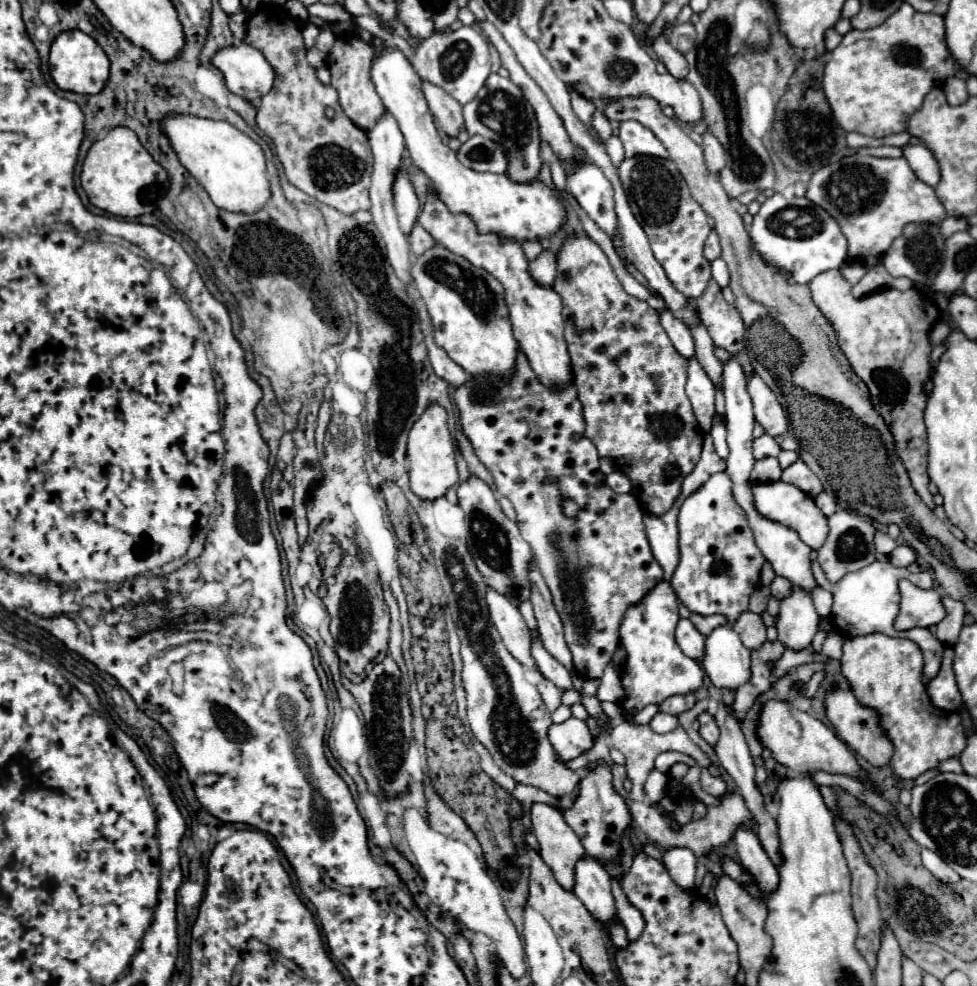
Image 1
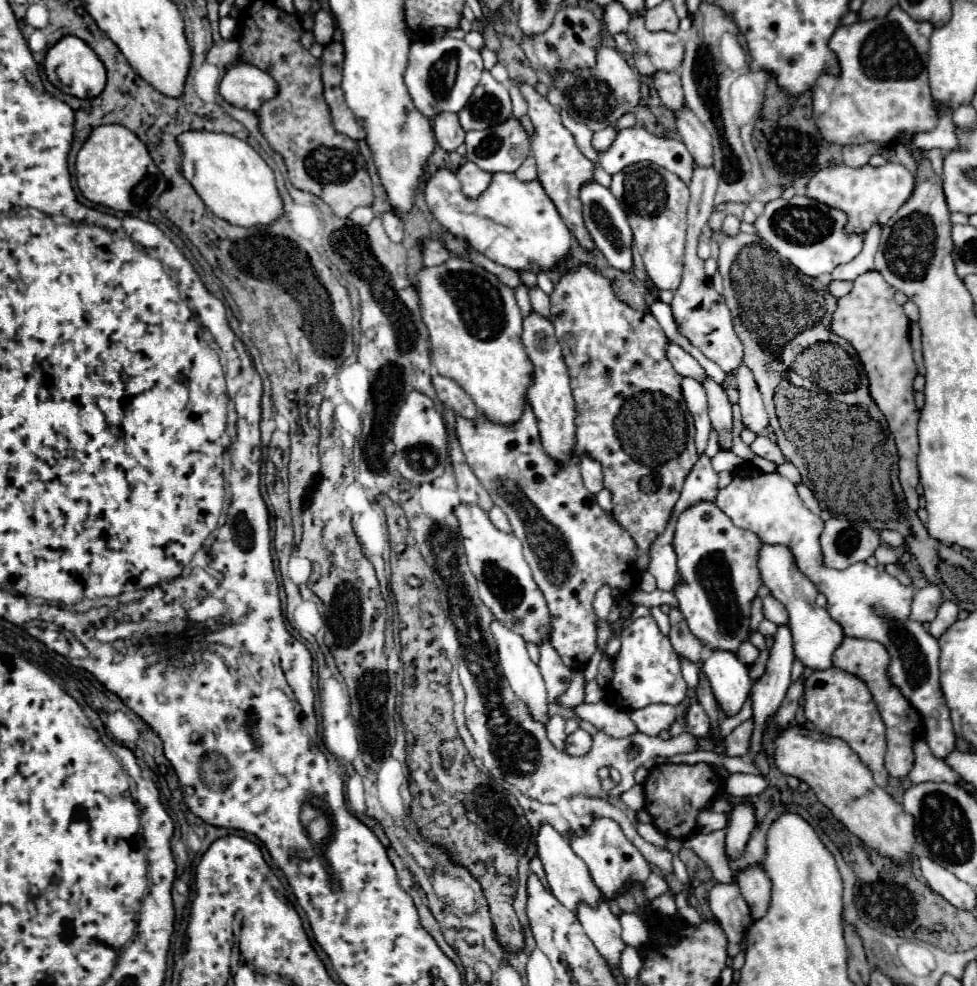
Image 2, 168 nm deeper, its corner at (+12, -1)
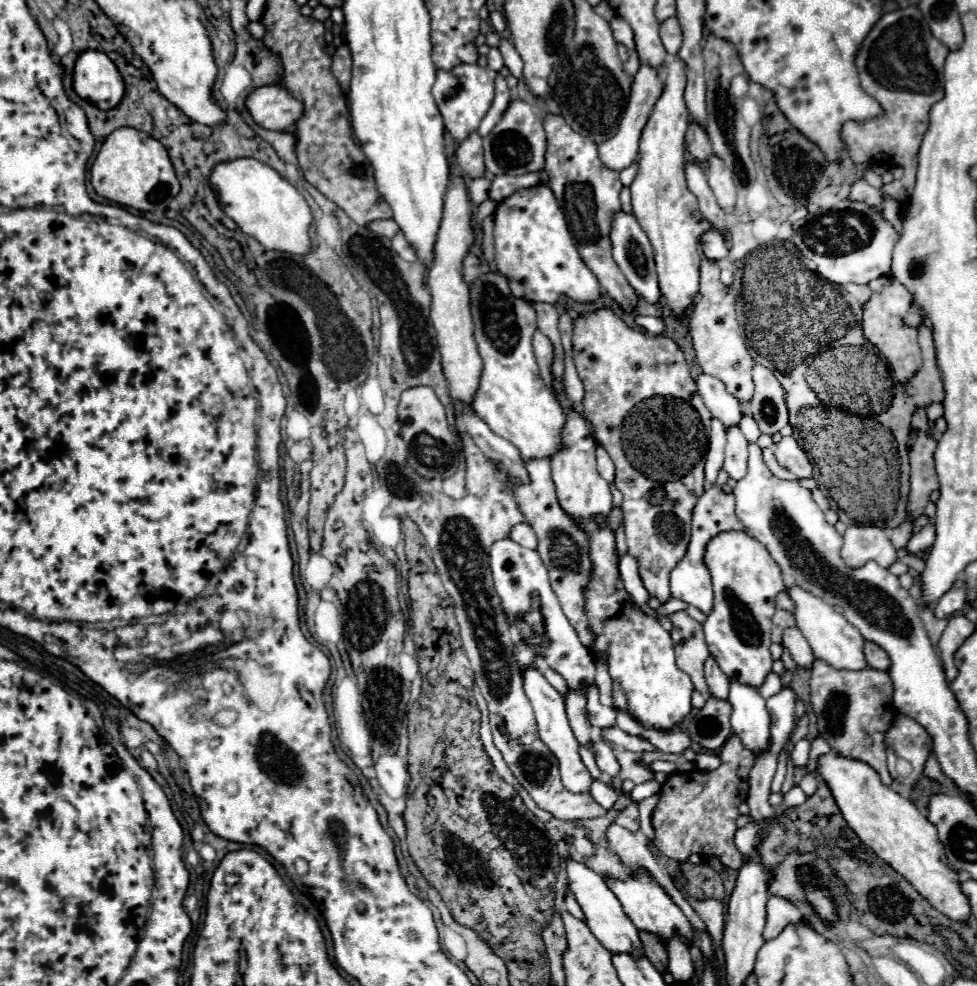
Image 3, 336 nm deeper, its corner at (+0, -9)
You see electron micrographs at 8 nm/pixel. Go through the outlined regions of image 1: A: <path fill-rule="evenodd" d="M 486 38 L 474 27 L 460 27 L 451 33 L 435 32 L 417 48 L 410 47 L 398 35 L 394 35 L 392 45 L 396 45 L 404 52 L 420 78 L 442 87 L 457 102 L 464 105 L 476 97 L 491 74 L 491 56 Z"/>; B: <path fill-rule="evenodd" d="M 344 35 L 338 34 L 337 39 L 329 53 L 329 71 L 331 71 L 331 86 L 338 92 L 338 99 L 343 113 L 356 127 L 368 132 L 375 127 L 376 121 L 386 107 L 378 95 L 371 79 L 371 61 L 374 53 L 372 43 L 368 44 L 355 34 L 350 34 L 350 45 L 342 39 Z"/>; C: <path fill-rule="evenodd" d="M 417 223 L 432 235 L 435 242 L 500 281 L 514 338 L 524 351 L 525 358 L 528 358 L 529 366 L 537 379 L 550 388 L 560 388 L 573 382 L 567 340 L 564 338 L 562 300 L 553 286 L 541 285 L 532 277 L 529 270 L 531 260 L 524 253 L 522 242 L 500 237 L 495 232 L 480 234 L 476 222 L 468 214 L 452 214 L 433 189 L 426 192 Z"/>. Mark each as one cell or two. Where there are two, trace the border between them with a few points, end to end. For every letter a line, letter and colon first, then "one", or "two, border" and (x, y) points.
A: one
B: one
C: one

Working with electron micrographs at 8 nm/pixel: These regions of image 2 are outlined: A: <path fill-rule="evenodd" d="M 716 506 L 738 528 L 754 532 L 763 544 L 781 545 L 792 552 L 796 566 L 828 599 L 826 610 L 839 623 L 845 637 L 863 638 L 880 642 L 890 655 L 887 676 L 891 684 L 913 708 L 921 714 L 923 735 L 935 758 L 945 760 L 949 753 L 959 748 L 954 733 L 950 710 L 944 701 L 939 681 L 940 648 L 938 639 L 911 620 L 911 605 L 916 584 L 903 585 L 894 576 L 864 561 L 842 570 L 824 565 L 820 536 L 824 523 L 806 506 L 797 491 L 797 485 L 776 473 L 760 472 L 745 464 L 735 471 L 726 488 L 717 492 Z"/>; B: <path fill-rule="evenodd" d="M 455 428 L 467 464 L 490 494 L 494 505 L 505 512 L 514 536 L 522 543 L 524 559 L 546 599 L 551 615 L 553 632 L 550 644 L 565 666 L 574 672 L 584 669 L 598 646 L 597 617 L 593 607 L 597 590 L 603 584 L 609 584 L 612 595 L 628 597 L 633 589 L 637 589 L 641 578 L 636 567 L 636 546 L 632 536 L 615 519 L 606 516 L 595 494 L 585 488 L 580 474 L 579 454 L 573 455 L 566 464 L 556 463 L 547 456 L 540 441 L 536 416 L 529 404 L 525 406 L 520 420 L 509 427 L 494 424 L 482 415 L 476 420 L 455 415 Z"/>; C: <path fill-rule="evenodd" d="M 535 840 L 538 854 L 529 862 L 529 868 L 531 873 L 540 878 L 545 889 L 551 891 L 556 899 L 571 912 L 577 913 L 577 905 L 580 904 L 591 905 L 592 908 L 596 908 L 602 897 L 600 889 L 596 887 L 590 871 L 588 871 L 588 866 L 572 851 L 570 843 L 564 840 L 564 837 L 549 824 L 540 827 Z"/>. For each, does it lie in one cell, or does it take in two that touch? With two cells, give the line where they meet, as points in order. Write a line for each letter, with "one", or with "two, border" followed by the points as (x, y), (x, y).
A: one
B: one
C: two, border (537, 855), (543, 866), (546, 882), (551, 890)

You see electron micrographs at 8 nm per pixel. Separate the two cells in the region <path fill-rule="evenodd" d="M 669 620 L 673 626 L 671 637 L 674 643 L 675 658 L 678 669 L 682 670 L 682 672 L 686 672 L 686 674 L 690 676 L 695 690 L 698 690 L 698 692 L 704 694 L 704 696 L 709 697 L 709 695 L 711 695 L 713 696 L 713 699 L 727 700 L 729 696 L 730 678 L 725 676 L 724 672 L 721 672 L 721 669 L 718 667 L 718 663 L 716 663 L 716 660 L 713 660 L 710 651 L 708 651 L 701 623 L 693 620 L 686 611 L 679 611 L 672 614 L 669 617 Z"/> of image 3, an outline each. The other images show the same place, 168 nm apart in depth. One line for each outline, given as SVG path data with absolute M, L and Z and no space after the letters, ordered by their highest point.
M686 611L672 614L669 620L673 626L671 637L678 669L690 676L695 690L709 697L704 663L711 654L706 645L701 623L693 620Z
M710 656L704 663L704 673L709 695L713 699L727 700L729 696L730 678L718 667L716 660Z

